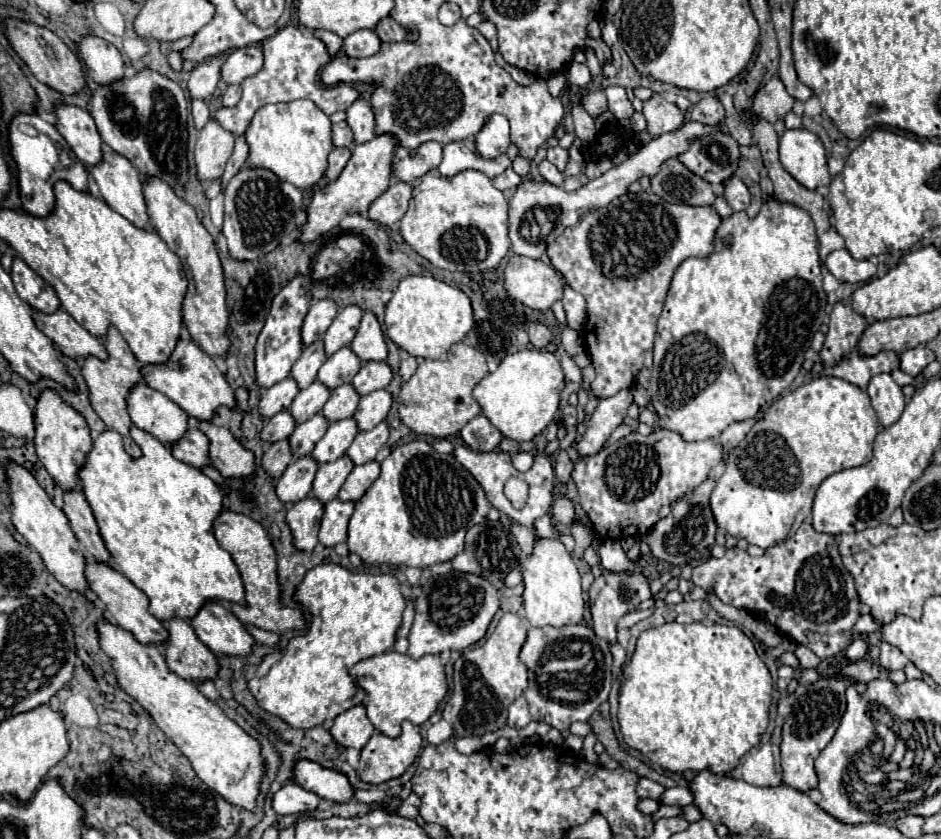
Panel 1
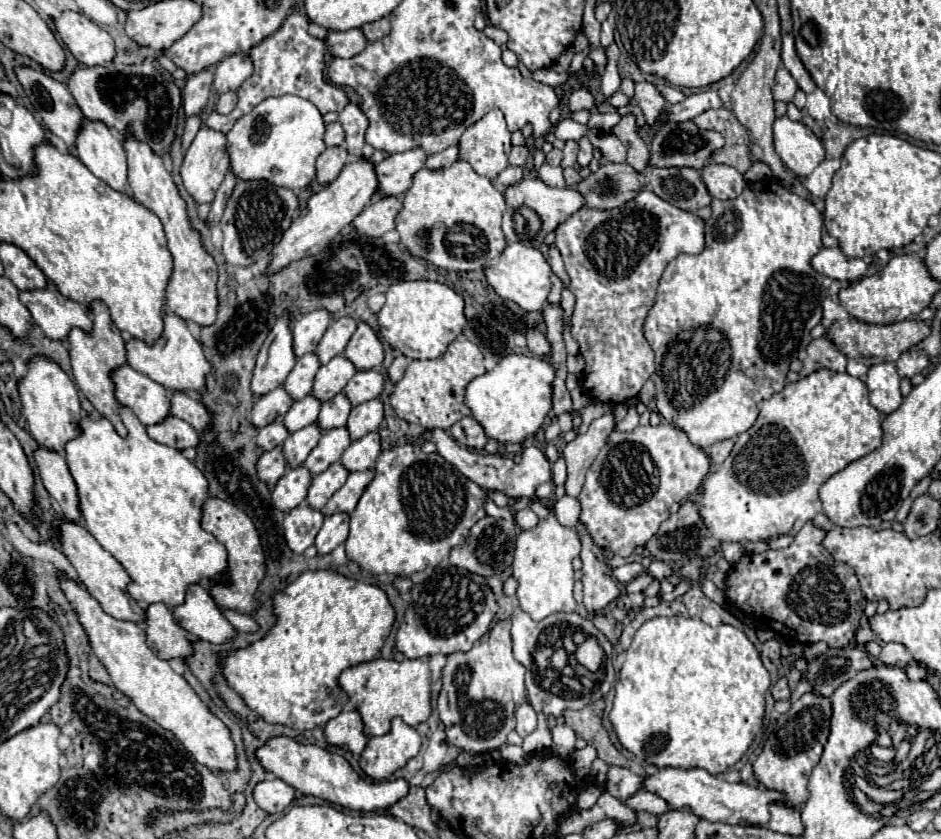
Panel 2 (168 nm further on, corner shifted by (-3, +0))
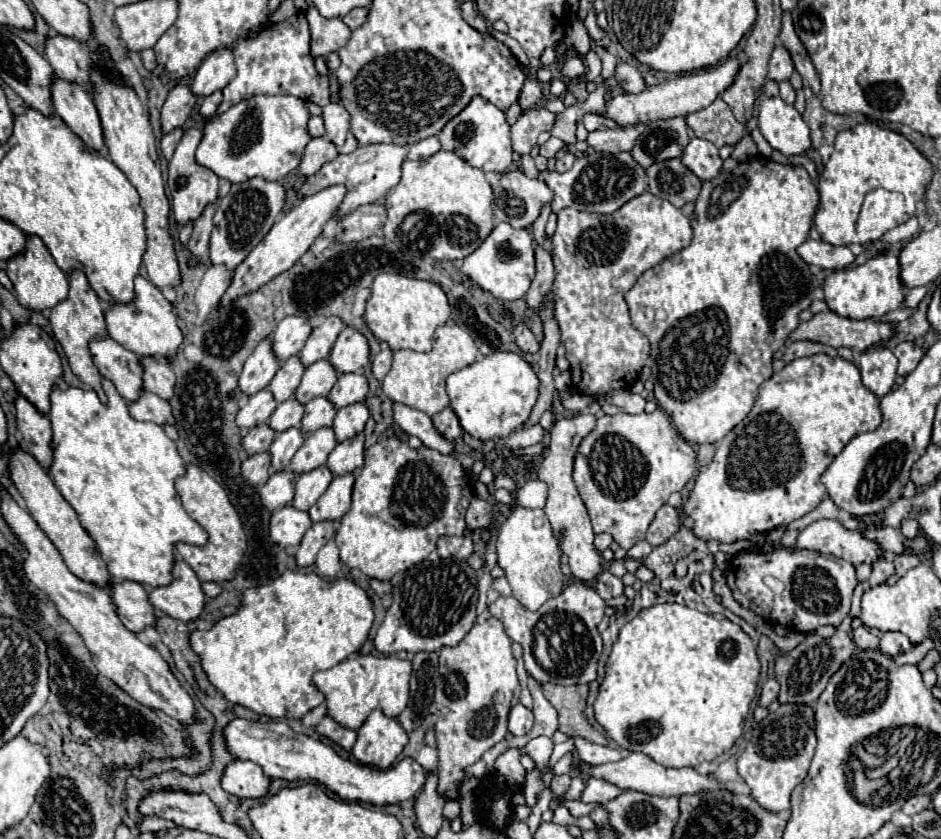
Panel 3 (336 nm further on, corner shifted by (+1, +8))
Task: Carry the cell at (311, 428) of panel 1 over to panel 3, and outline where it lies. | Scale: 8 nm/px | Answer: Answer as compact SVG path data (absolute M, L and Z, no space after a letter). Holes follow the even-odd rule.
M290 428L286 432L276 434L276 438L274 438L272 446L270 446L272 470L286 470L290 466L292 456L304 444L304 440L306 440L306 436L302 434L300 428Z

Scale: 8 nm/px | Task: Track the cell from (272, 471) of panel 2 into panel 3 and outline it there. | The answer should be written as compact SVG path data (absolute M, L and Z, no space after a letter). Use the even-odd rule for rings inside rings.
M262 452L262 454L248 456L242 462L242 476L254 488L262 486L270 478L270 454Z

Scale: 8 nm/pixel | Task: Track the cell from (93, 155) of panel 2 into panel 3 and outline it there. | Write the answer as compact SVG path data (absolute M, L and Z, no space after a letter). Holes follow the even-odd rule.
M56 78L52 86L52 102L56 116L60 116L66 126L70 126L70 130L84 142L88 150L106 150L98 110L92 102L92 96L80 84L70 84Z

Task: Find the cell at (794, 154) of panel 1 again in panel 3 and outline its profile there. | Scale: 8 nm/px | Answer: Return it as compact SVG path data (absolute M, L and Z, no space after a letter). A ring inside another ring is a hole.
M762 98L758 104L758 128L768 144L784 156L806 154L812 148L810 128L794 106L776 98Z

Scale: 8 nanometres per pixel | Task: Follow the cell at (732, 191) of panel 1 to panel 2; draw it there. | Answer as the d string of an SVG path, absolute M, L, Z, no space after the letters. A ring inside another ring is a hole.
M706 164L702 168L700 176L702 176L708 192L720 200L736 198L746 186L746 182L742 180L742 174L726 164Z

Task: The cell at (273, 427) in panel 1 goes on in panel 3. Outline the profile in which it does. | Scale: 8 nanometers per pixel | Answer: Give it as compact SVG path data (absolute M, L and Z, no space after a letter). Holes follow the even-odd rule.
M254 426L244 438L242 438L242 446L248 450L248 454L258 454L258 452L266 452L274 440L276 432L268 426Z

